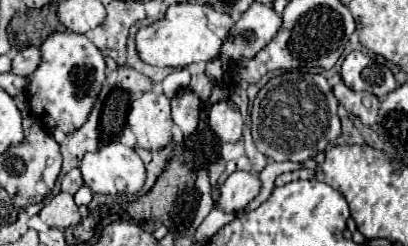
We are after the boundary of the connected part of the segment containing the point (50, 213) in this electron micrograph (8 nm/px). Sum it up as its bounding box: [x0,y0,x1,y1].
[40,193,80,229]

